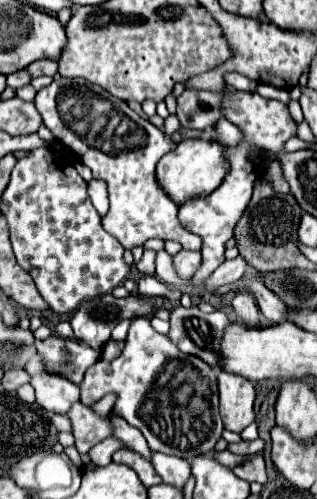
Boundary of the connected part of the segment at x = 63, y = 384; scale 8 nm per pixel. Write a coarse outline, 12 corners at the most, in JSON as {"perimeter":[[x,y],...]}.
{"perimeter":[[37,354],[25,368],[37,404],[67,414],[79,402],[79,386],[49,376]]}

